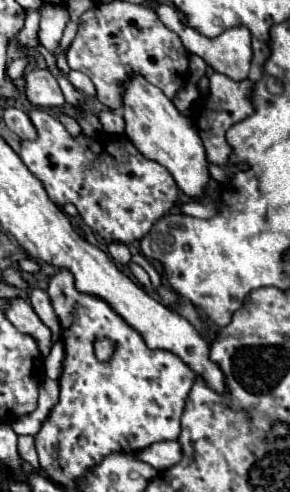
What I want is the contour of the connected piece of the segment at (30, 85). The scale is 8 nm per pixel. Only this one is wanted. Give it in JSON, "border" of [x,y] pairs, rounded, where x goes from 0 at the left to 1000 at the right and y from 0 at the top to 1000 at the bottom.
{"border":[[[117,138],[83,154],[83,191],[110,220],[152,220],[152,224],[186,224],[221,215],[221,195],[214,183],[193,167],[193,159],[172,150],[172,142],[152,138]]]}

